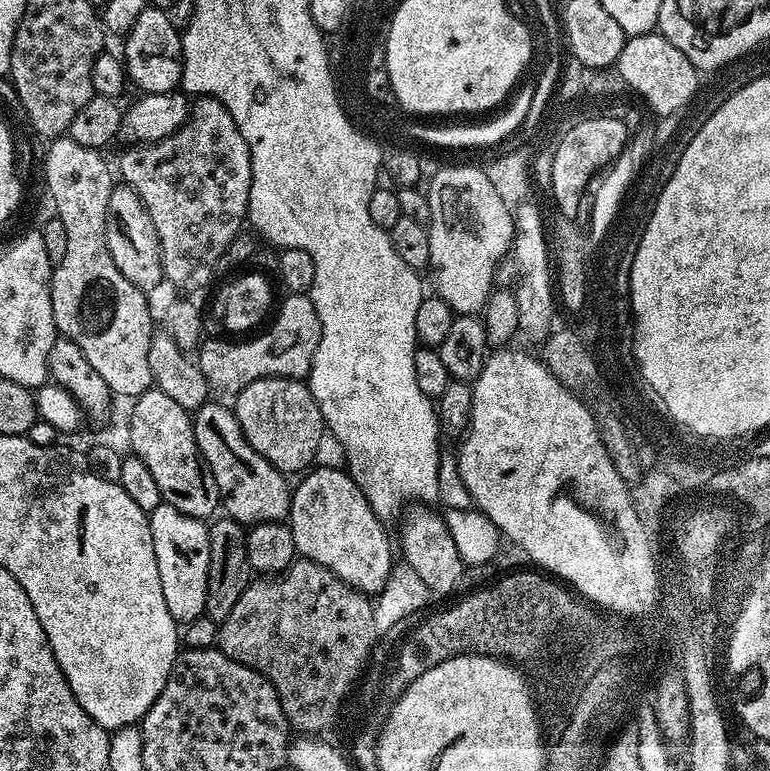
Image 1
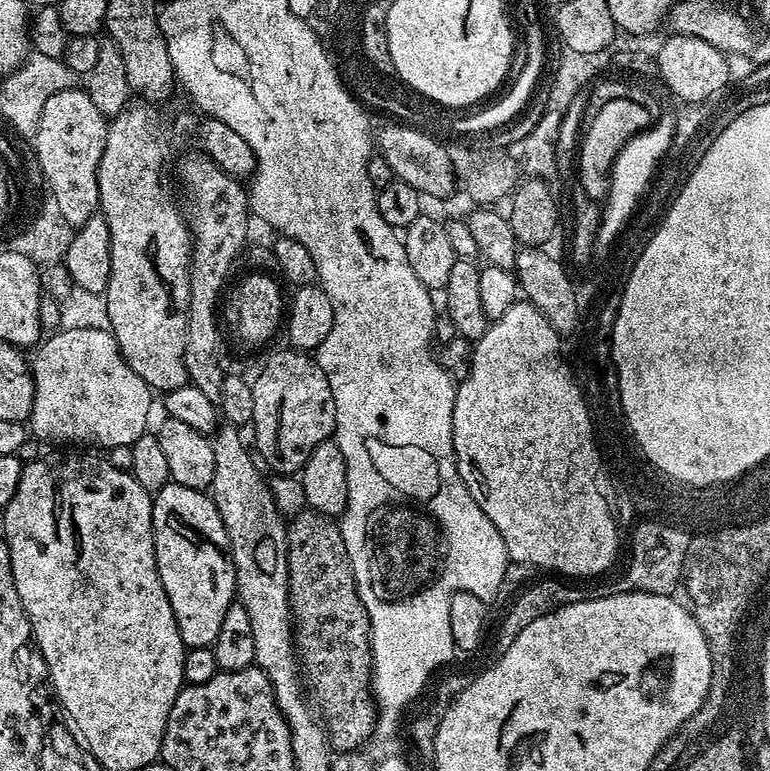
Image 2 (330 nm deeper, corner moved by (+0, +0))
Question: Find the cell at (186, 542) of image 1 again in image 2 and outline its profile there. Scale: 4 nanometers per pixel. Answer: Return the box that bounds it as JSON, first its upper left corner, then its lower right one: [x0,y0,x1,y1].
[152,482,236,649]

